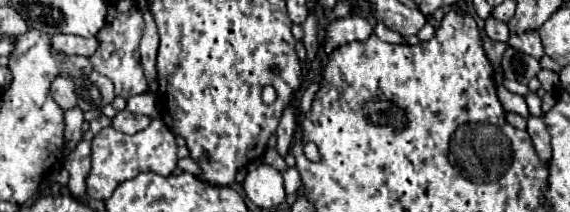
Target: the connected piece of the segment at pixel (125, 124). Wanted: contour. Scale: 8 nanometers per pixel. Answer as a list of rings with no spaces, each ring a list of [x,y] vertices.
[[[123,109],[111,119],[111,127],[125,135],[135,135],[137,131],[145,129],[149,125],[149,121],[151,121],[151,117],[147,117],[147,115],[137,115],[137,113]]]

